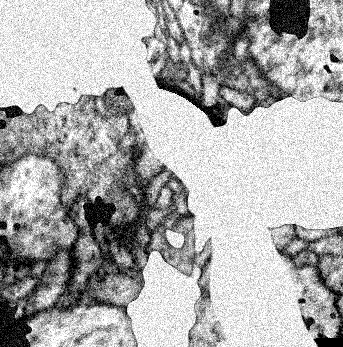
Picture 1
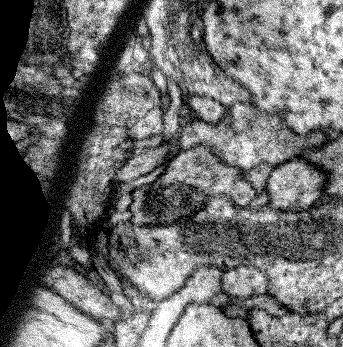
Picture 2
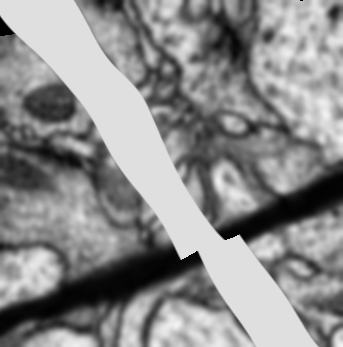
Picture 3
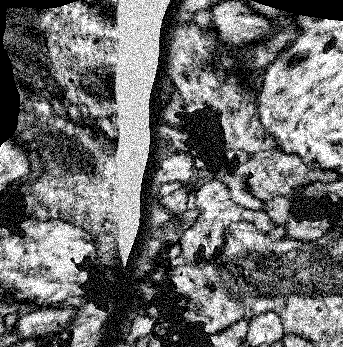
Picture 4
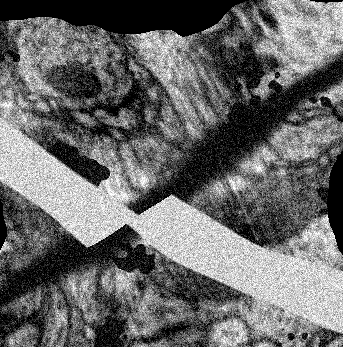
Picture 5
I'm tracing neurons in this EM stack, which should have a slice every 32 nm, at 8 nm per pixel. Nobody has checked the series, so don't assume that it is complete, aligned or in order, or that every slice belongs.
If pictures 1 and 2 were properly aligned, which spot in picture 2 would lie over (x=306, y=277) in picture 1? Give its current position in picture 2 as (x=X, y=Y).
(x=238, y=328)

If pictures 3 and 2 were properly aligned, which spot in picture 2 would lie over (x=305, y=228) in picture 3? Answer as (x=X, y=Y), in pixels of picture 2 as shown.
(x=284, y=274)

